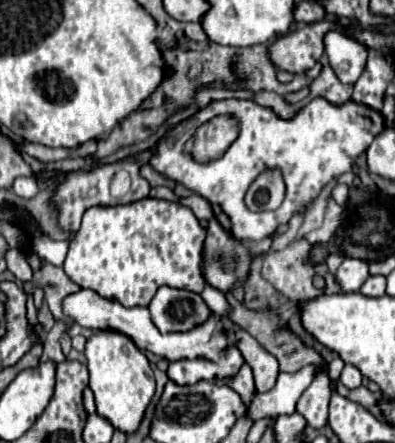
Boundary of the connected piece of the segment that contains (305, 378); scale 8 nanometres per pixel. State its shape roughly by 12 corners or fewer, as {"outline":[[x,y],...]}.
{"outline":[[314,365],[280,373],[250,405],[252,421],[292,415],[314,379]]}

